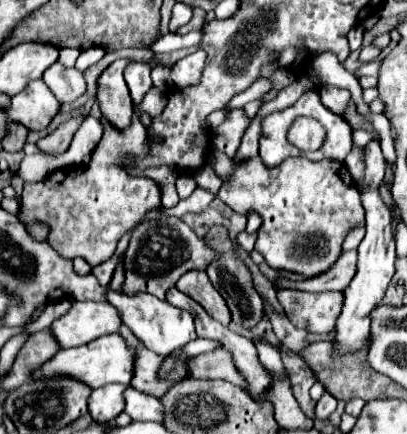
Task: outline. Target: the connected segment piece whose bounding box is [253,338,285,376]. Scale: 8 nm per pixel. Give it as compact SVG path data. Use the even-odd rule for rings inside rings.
M255 338L255 348L259 352L259 360L263 362L265 368L277 372L281 376L281 372L285 372L285 366L281 362L281 354L279 354L279 348L277 346L271 346L269 342L265 342L263 338Z

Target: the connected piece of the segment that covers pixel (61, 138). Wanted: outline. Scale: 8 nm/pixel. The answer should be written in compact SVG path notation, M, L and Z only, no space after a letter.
M77 116L77 118L69 118L67 122L63 122L55 132L51 132L49 136L45 138L39 138L37 140L37 146L45 152L45 154L63 154L69 144L71 144L71 138L73 134L77 132L77 128L81 126L85 116Z

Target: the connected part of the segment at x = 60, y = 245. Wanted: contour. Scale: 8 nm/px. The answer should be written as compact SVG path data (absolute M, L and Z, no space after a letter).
M152 87L143 98L140 106L134 109L131 126L127 130L119 131L115 128L105 126L105 134L97 146L97 150L93 152L93 160L89 164L79 164L73 166L69 170L69 166L59 168L55 172L51 172L47 178L43 178L41 182L25 182L23 188L23 214L19 216L23 222L29 220L41 220L47 222L51 226L51 234L49 234L49 244L61 252L61 256L65 258L85 258L91 266L97 266L105 260L109 260L117 248L117 242L121 240L121 236L129 230L133 230L133 224L141 222L143 216L149 210L155 210L161 206L161 190L156 182L145 177L132 177L125 172L123 168L123 156L132 156L133 158L143 158L149 153L146 142L146 131L139 120L141 112L148 113L151 118L155 118L162 114L167 102L167 94L159 89Z

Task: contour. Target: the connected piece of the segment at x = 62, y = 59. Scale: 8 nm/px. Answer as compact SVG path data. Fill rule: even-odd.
M61 48L59 50L58 61L61 64L65 64L65 68L73 68L73 66L75 66L77 56L79 56L79 50L72 48Z

